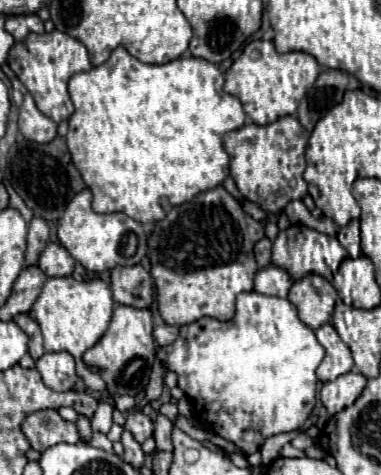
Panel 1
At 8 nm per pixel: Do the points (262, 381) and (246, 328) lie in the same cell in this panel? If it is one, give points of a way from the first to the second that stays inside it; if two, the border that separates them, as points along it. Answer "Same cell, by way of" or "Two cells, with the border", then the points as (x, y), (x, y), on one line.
Same cell, by way of (240, 358)

